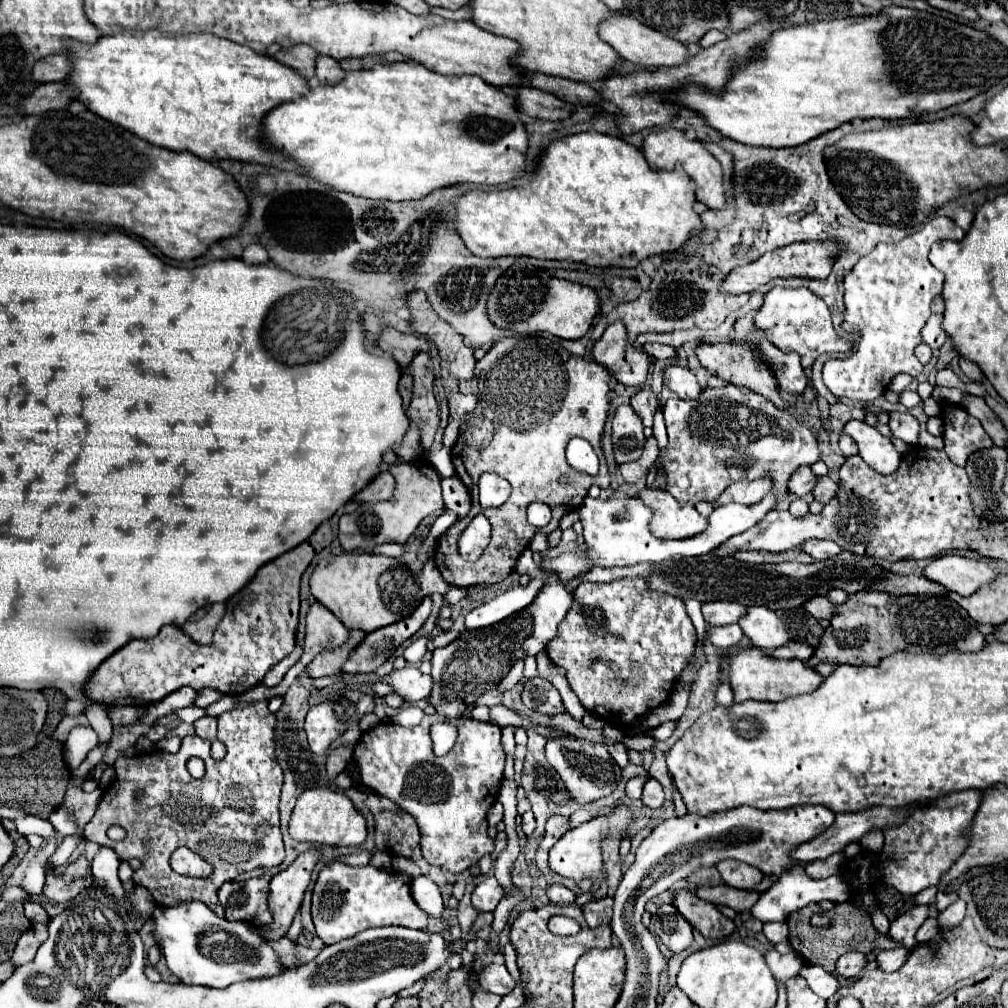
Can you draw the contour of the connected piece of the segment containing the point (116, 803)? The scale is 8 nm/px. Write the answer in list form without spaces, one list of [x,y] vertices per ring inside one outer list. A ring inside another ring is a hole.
[[[267,701],[237,705],[233,711],[219,715],[219,731],[217,739],[225,743],[227,755],[221,761],[211,757],[211,743],[197,735],[185,737],[181,741],[181,749],[177,753],[141,753],[131,759],[119,757],[113,763],[117,771],[115,783],[103,793],[99,807],[93,819],[85,825],[83,837],[97,845],[111,847],[123,861],[137,859],[141,867],[133,871],[133,881],[149,889],[157,905],[173,907],[187,901],[201,901],[205,903],[215,915],[223,917],[223,907],[217,901],[217,889],[233,881],[239,873],[257,869],[257,867],[277,867],[285,859],[283,839],[279,831],[279,795],[283,785],[283,771],[277,765],[275,749],[273,749],[273,735],[275,735],[275,715],[267,709]],[[191,757],[199,757],[205,763],[205,775],[201,779],[193,779],[187,771],[187,761]],[[135,791],[145,791],[143,799],[135,799]],[[111,825],[119,825],[127,831],[123,841],[111,841],[107,837],[107,829]],[[177,847],[189,847],[193,853],[201,855],[207,863],[213,865],[213,873],[209,877],[187,877],[179,875],[171,869],[169,857]]]

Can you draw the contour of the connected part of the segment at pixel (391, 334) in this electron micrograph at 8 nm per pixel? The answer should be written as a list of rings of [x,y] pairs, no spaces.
[[[385,327],[381,331],[381,335],[377,337],[377,345],[387,353],[391,351],[401,367],[409,365],[411,359],[421,351],[429,353],[429,341],[425,337],[415,335],[415,333],[405,335],[405,333],[399,333],[397,329],[389,329],[389,327]]]

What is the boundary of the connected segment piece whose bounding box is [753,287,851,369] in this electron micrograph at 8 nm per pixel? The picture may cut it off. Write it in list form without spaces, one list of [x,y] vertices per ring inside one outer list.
[[[773,287],[769,293],[763,297],[761,309],[755,313],[753,323],[757,329],[767,331],[767,339],[781,351],[789,353],[795,351],[801,357],[801,365],[809,369],[813,361],[823,355],[823,353],[847,353],[851,349],[851,343],[845,339],[839,339],[833,323],[831,323],[831,313],[825,307],[823,299],[817,299],[809,289],[799,287],[799,289],[783,289],[783,287]]]

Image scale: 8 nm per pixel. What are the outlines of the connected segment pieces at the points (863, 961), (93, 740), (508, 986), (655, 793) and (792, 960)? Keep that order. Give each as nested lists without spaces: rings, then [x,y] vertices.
[[[845,953],[839,961],[837,961],[837,975],[843,977],[857,977],[867,965],[867,957],[863,953]]]
[[[75,727],[64,743],[64,759],[71,769],[77,769],[87,753],[97,747],[97,733],[91,727]]]
[[[485,965],[479,973],[479,985],[481,985],[481,989],[503,997],[513,991],[515,981],[509,975],[505,965]]]
[[[653,777],[647,779],[645,787],[643,787],[643,795],[641,795],[641,801],[651,807],[651,809],[657,809],[663,805],[663,789],[661,789],[661,783],[655,781]]]
[[[767,951],[765,961],[767,961],[771,973],[775,975],[775,979],[779,979],[783,983],[787,983],[787,979],[791,979],[791,977],[797,977],[799,969],[803,967],[803,959],[795,951],[785,955],[779,954],[777,951]]]

